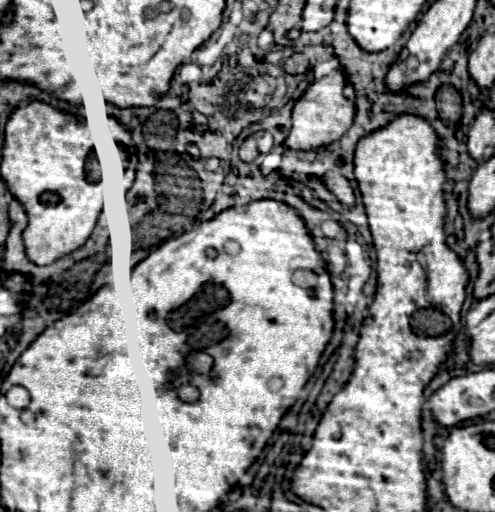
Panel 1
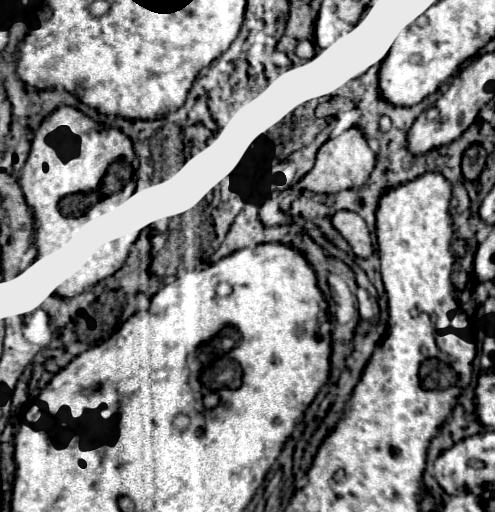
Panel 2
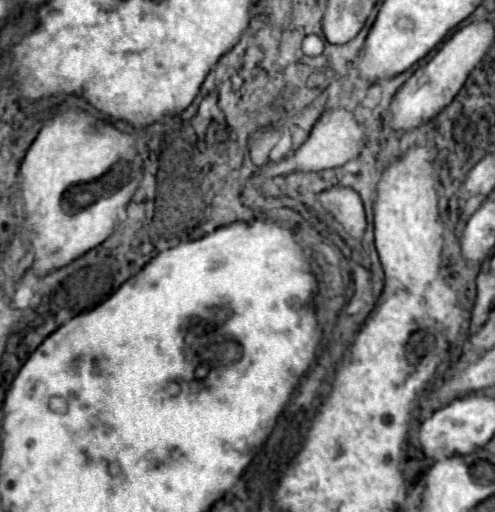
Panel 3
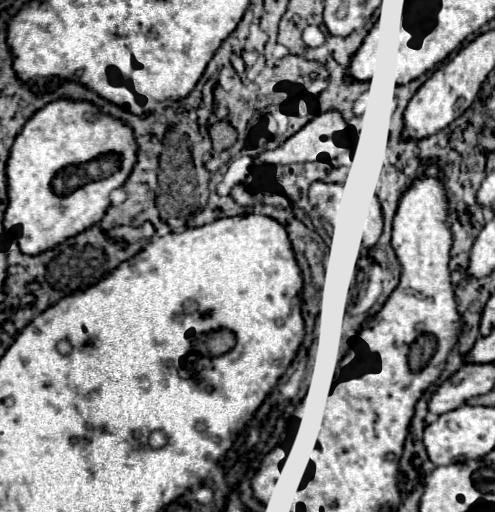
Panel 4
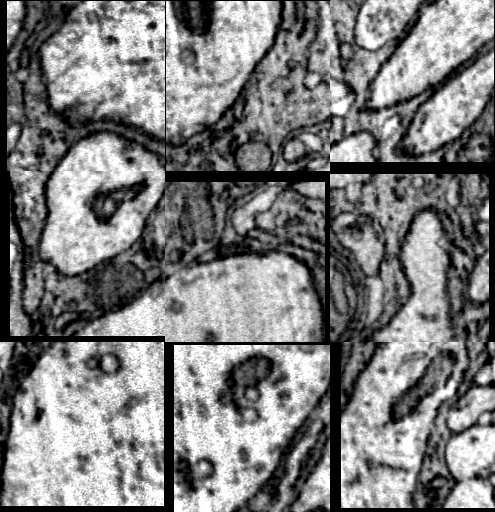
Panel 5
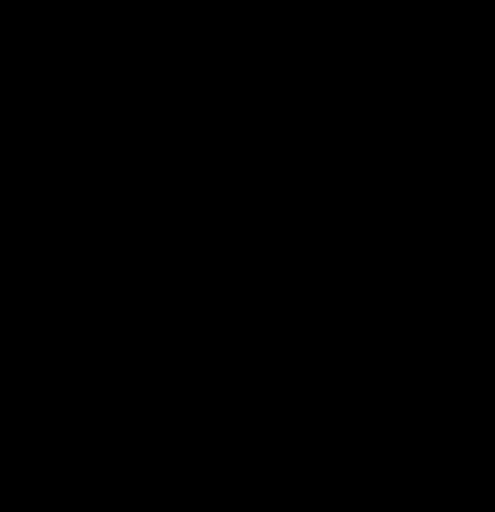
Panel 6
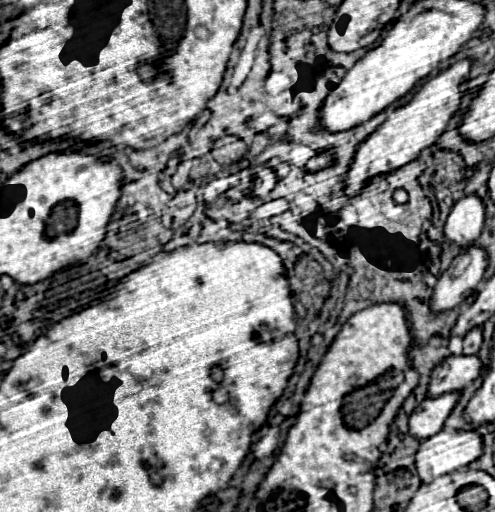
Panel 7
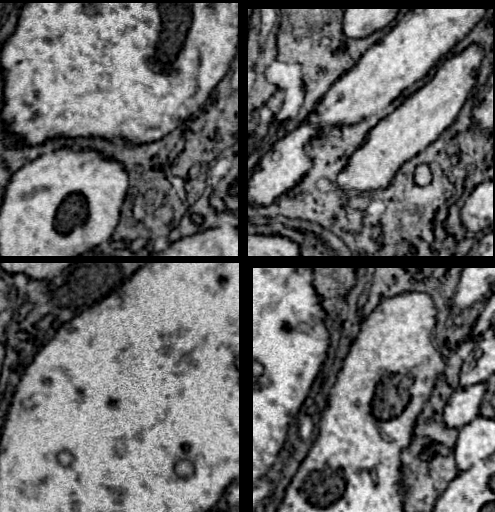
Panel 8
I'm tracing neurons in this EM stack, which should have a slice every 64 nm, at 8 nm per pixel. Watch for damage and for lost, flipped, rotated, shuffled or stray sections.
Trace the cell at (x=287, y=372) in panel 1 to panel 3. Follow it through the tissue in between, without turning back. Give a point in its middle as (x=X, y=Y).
(x=177, y=455)

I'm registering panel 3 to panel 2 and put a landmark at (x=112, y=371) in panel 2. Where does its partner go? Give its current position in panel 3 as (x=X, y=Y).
(x=103, y=337)

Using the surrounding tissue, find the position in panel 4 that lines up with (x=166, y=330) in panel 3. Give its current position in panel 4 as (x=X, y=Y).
(x=163, y=315)

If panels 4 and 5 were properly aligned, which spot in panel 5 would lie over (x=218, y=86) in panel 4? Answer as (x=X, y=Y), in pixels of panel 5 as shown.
(x=253, y=108)

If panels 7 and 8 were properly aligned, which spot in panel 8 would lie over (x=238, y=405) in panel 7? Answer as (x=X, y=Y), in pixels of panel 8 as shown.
(x=276, y=394)

